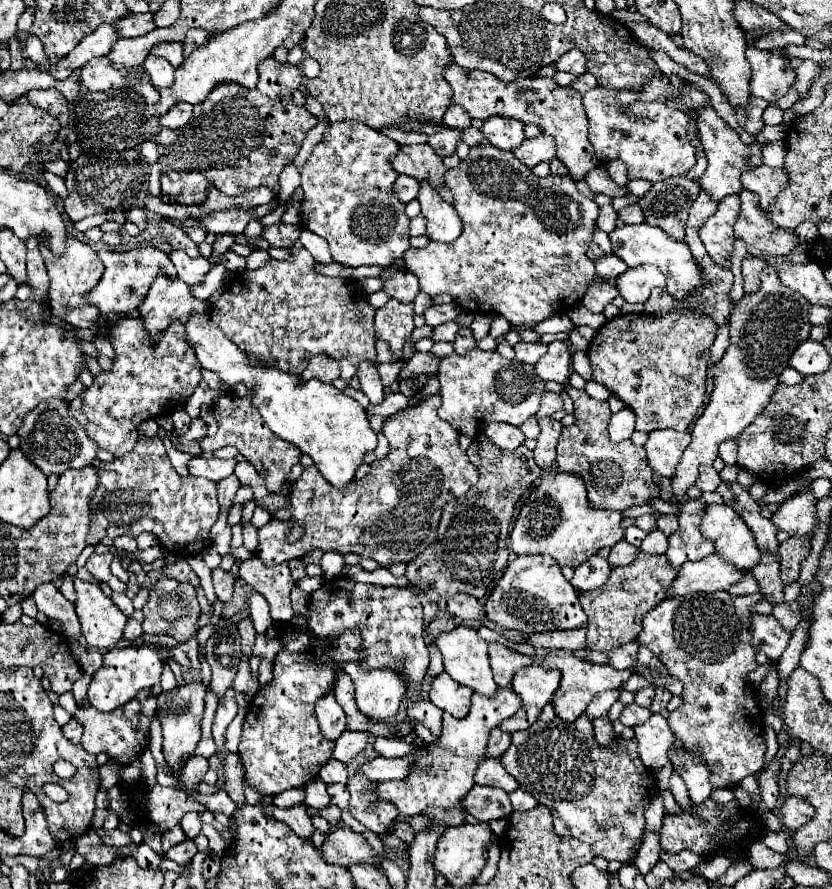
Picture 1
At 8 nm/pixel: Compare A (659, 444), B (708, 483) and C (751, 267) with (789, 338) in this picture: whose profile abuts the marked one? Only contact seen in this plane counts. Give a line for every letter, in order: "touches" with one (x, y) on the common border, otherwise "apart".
A: touches (682, 453)
B: touches (698, 471)
C: touches (759, 284)

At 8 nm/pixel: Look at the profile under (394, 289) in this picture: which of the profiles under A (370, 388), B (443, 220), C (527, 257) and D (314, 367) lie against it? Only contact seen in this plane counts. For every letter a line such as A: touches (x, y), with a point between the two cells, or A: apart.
A: apart
B: apart
C: touches (414, 276)
D: apart

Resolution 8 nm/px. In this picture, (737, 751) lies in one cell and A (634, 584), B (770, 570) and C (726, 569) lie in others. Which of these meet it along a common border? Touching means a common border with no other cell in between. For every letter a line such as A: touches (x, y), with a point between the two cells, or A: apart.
A: touches (646, 613)
B: touches (764, 595)
C: touches (698, 592)

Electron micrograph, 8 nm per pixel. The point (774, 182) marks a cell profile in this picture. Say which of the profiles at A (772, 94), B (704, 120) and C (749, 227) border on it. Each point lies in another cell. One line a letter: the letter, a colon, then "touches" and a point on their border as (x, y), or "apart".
A: apart
B: touches (745, 172)
C: touches (755, 195)

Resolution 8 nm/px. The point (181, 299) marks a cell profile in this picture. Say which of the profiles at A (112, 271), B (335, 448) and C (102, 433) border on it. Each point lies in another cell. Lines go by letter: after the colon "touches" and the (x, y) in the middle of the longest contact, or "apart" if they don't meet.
A: touches (152, 283)
B: touches (195, 313)
C: touches (161, 331)

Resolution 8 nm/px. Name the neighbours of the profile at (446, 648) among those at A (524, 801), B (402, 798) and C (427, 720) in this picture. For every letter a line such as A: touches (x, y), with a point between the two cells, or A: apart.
A: apart
B: touches (486, 696)
C: apart

